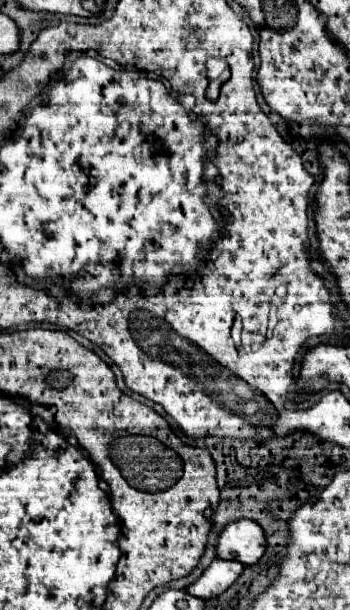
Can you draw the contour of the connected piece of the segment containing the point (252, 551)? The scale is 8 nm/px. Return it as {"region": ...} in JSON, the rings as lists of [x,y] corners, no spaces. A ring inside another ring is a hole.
{"region":[[[235,519],[223,527],[215,553],[219,559],[235,559],[243,565],[253,565],[265,553],[263,529],[251,519]]]}

